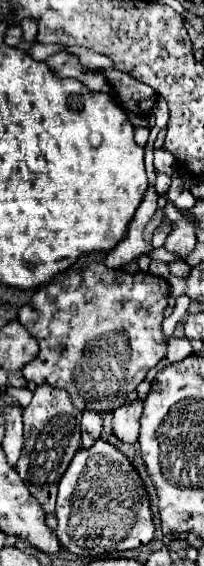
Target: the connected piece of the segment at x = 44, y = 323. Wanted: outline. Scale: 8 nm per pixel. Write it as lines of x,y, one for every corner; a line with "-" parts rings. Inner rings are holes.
94,262
94,264
88,264
86,266
86,270
84,272
78,272
78,274
58,274
56,278
54,278
54,282
48,282
48,284
44,284
38,292
34,292
34,296
32,296
32,300
26,304
26,306
22,306
20,308
20,312
18,312
18,320
20,320
20,324
24,324
24,328
38,340
38,344
40,344
40,354
30,362
30,364
26,364
26,368
22,370
22,374
24,374
24,378
26,380
32,380
32,382
36,382
36,384
50,384
50,386
54,386
54,388
64,388
68,394
70,394
70,398
72,398
72,404
78,408
78,410
114,410
114,408
118,408
118,406
122,406
124,402
126,402
126,396
132,392
132,390
136,390
136,386
144,380
144,376
146,376
146,372
150,370
150,368
154,368
164,356
166,356
166,338
164,338
164,334
162,334
162,312
164,312
164,308
168,306
168,296
170,296
170,286
168,286
168,282
164,280
164,278
160,278
160,276
154,276
154,274
150,274
150,272
136,272
136,274
128,274
128,272
124,272
124,270
108,270
106,266
104,266
104,262

